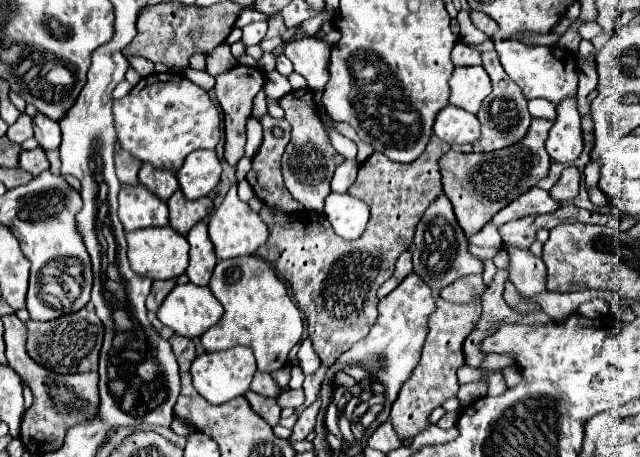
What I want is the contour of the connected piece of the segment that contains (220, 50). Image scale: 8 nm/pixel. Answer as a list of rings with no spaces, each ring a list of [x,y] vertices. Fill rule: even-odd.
[[[226,42],[220,44],[210,56],[206,56],[206,62],[208,62],[206,72],[210,76],[218,76],[218,74],[222,74],[222,72],[226,72],[226,70],[236,66],[236,60],[234,60],[234,56],[230,52],[230,46]]]

